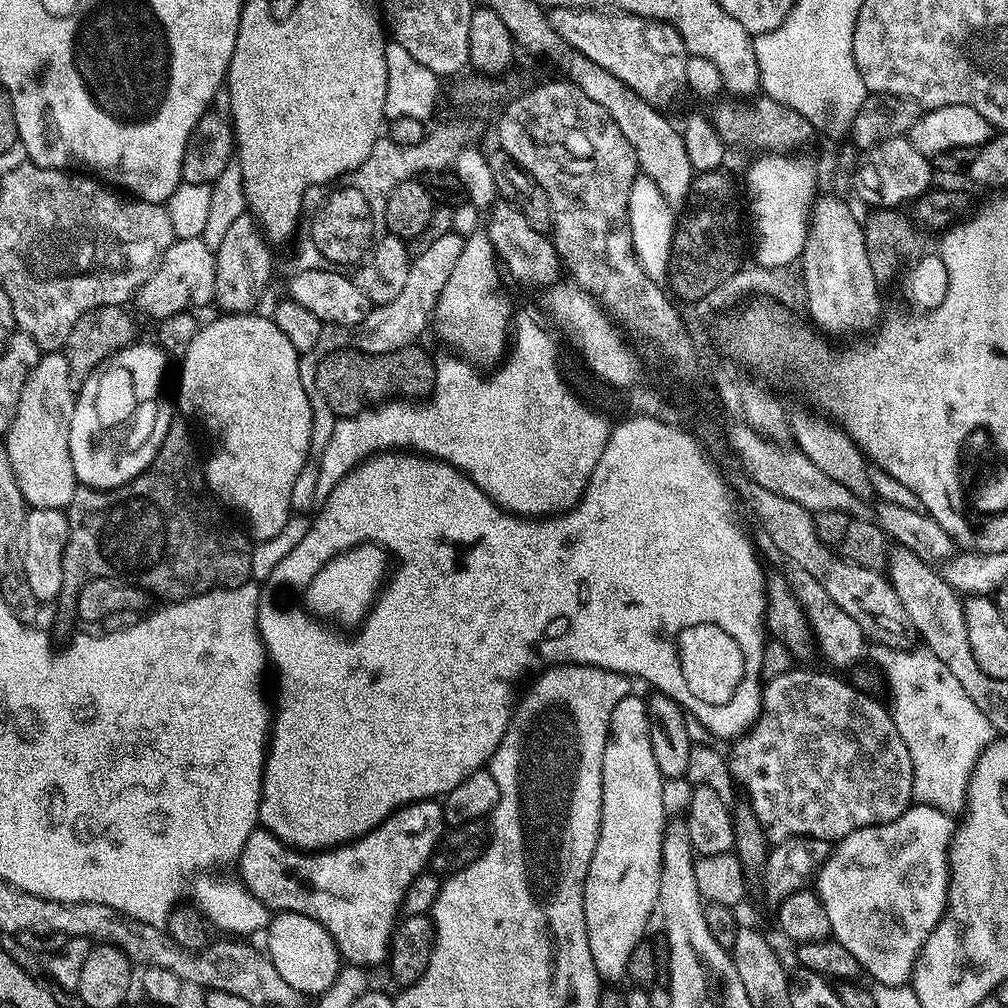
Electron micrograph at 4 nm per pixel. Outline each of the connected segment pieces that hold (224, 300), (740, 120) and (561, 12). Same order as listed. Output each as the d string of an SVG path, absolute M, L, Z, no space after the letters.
M245 214L235 220L222 238L222 246L214 249L216 254L216 278L214 280L214 304L224 314L251 312L257 306L268 279L272 276L272 252L269 241L260 231L255 216Z
M760 94L752 99L720 98L713 104L716 105L712 108L710 123L725 145L750 144L754 148L760 148L756 150L771 150L776 154L784 154L789 150L803 149L800 147L812 140L813 121L798 114L798 110L782 102L774 102L766 95Z
M553 8L547 13L547 18L550 26L558 34L558 38L562 38L562 42L570 45L574 52L580 52L586 58L590 58L590 62L598 62L598 66L602 66L602 70L610 70L610 74L614 74L614 78L618 78L626 86L630 86L632 91L639 95L642 92L660 92L660 96L664 96L664 92L672 92L672 88L680 92L685 87L680 80L680 68L686 70L689 54L678 30L672 25L663 22L646 23L642 16L629 16L627 12L611 12L595 8L583 10Z

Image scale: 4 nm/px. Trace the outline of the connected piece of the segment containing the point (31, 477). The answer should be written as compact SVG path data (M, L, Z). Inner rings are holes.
M63 351L43 353L34 366L26 386L22 386L22 398L18 398L18 410L14 422L8 427L6 443L10 454L10 466L14 466L14 478L18 478L18 490L29 508L67 509L74 498L78 481L74 474L74 462L70 462L70 418L74 418L76 392L70 382L70 368L66 366Z

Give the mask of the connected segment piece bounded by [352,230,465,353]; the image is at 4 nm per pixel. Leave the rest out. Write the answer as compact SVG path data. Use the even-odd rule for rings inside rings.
M453 230L442 235L427 250L419 253L413 259L410 272L406 276L406 283L402 286L398 298L394 298L392 302L375 305L363 322L356 326L352 334L354 335L353 347L364 353L390 353L415 345L427 326L429 329L435 317L438 298L441 297L446 282L454 272L455 263L462 254L464 242L465 237ZM440 268L444 268L444 276L436 276L436 280L440 280L440 288L436 288L436 296L428 296L428 300L424 300L424 296L420 296L420 284L424 284L424 280L432 280L428 272L440 272Z

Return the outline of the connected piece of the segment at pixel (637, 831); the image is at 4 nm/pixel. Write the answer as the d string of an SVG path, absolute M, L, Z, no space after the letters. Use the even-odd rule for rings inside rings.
M629 694L629 695L628 695L628 696L627 696L627 697L626 697L626 698L622 698L622 702L618 702L618 706L614 706L614 714L610 714L610 726L609 726L609 727L608 727L608 737L607 737L607 738L606 738L606 746L605 746L605 753L604 753L604 754L602 754L602 814L601 814L601 815L600 815L600 837L599 837L599 838L598 838L598 842L597 842L597 843L596 843L596 849L595 849L595 850L594 850L594 858L593 858L593 859L591 859L591 860L590 860L590 870L589 870L589 871L588 871L588 873L587 873L587 874L586 874L586 882L585 882L585 883L584 883L584 917L585 917L585 918L586 918L586 938L587 938L587 939L588 939L588 945L589 945L589 946L590 946L590 958L594 958L594 970L595 970L595 971L596 971L596 972L597 972L597 973L598 973L598 975L599 975L599 976L600 976L600 979L601 979L601 981L604 981L604 982L608 982L608 980L620 980L620 979L621 979L621 980L622 980L622 981L623 981L623 980L624 980L624 979L625 979L625 977L627 977L627 975L628 975L628 963L629 963L629 962L630 962L630 954L631 954L631 953L632 953L632 951L633 951L633 950L634 950L634 946L638 946L638 945L639 945L639 944L641 944L641 943L642 943L642 941L643 941L643 940L644 940L644 939L645 939L645 936L644 936L644 931L646 931L646 930L647 930L647 928L648 928L648 923L650 923L650 922L651 922L651 920L652 920L652 916L653 916L653 920L654 920L654 913L655 913L655 912L656 912L656 911L657 911L657 908L658 908L658 886L659 886L659 885L660 885L660 867L661 867L661 866L662 866L662 842L663 842L663 841L664 841L664 829L665 829L665 827L666 827L666 815L665 815L665 816L664 816L664 784L665 784L665 785L666 785L666 780L665 780L665 777L663 777L663 776L661 776L661 775L660 775L660 771L659 771L659 770L658 770L658 762L654 762L654 750L653 750L653 748L651 748L651 747L650 747L650 734L651 734L651 733L652 733L652 724L651 724L651 723L650 723L650 721L649 721L649 720L648 720L648 706L647 706L647 703L646 703L646 700L645 700L645 697L644 697L644 696L643 696L643 695L642 695L642 696L641 696L641 697L640 697L640 696L636 696L636 695L637 695L637 694Z

